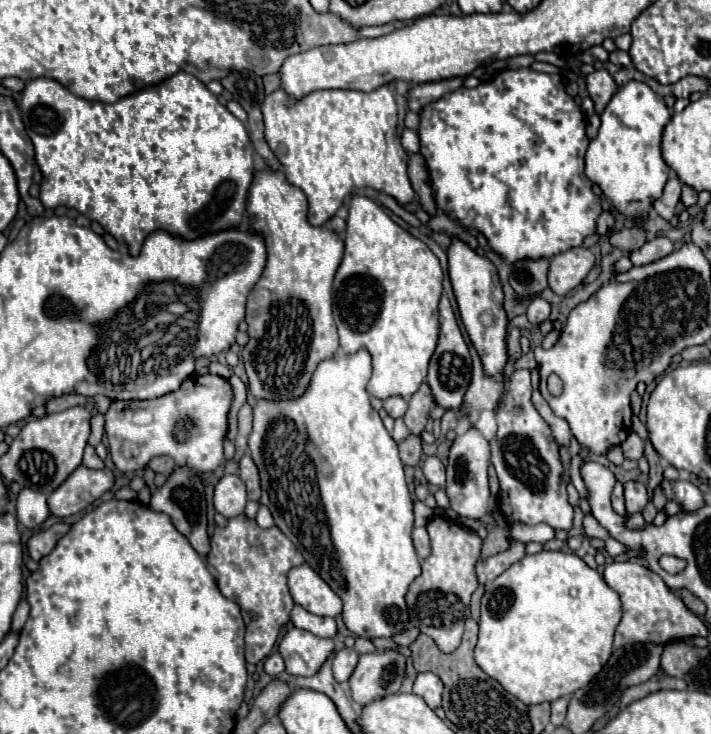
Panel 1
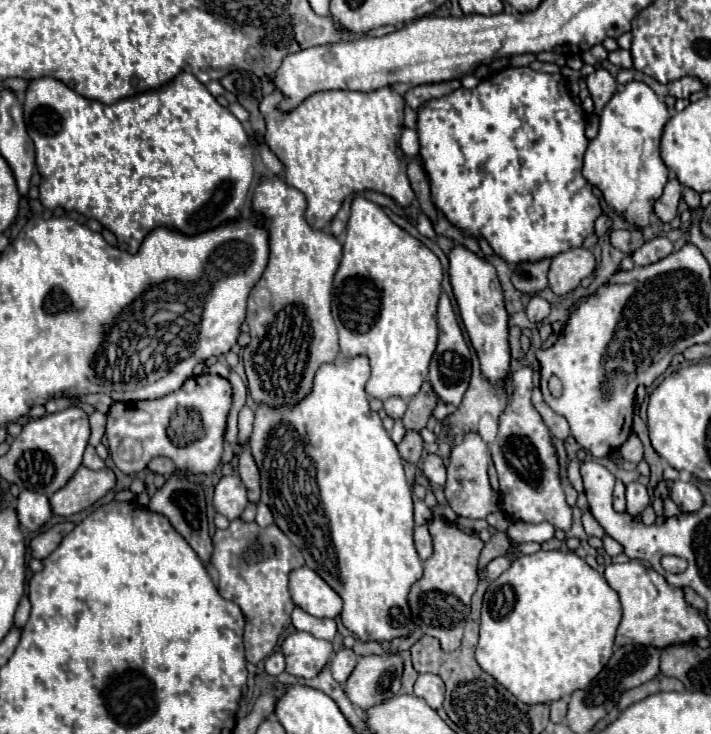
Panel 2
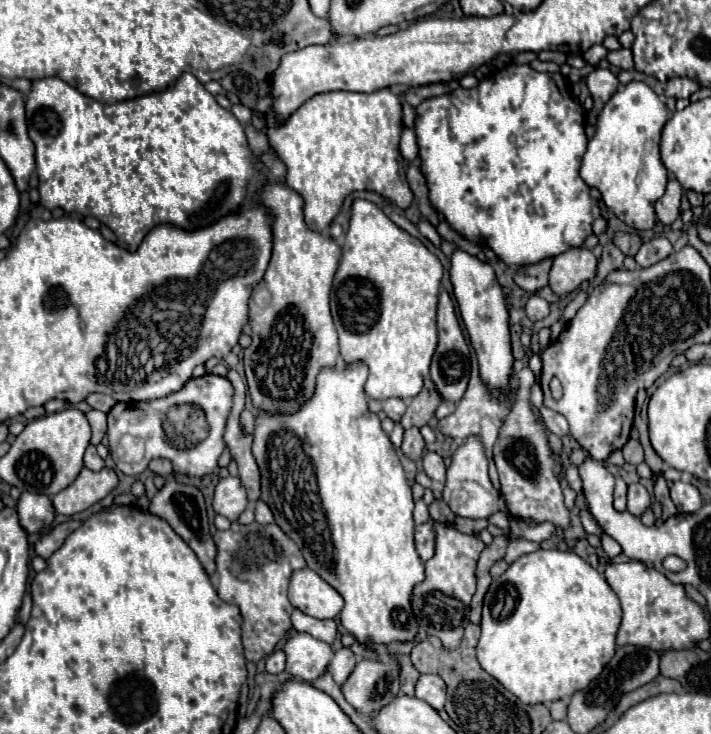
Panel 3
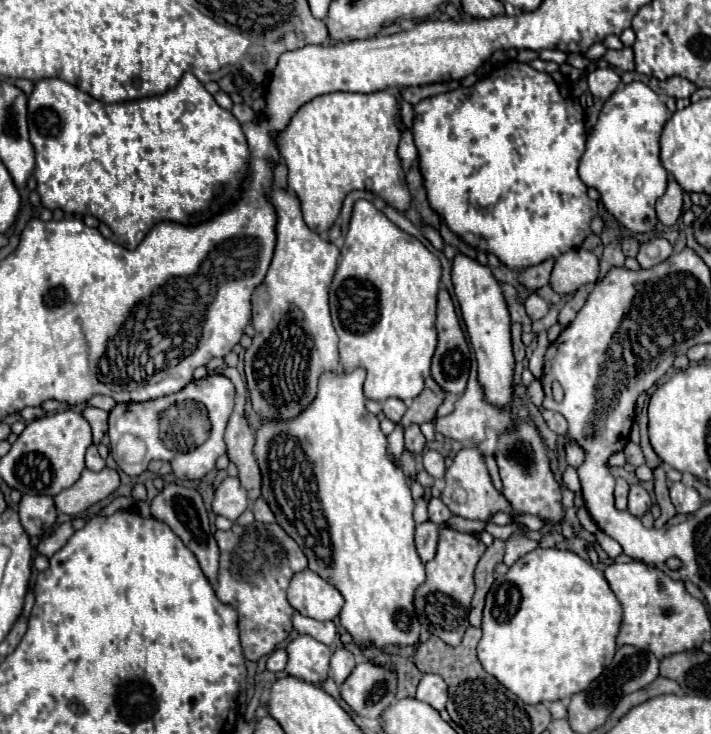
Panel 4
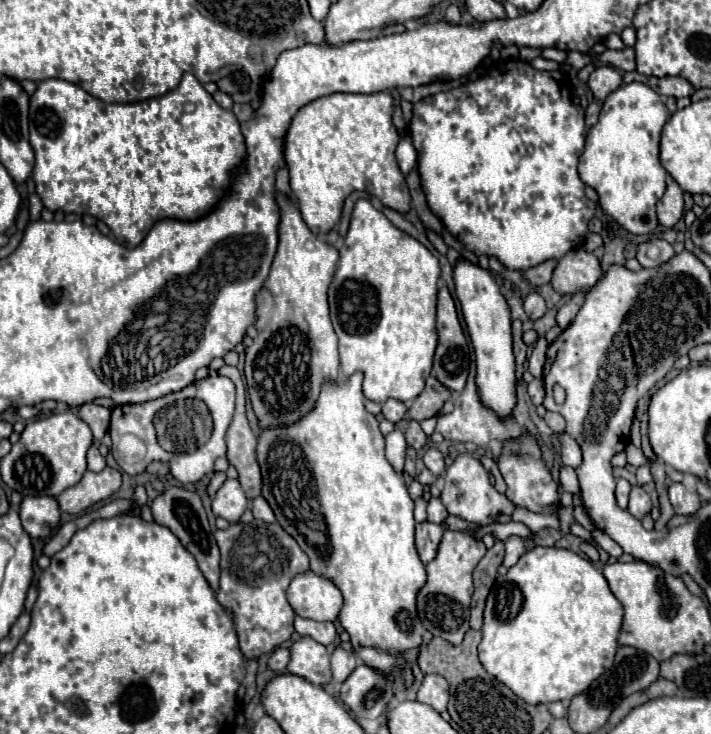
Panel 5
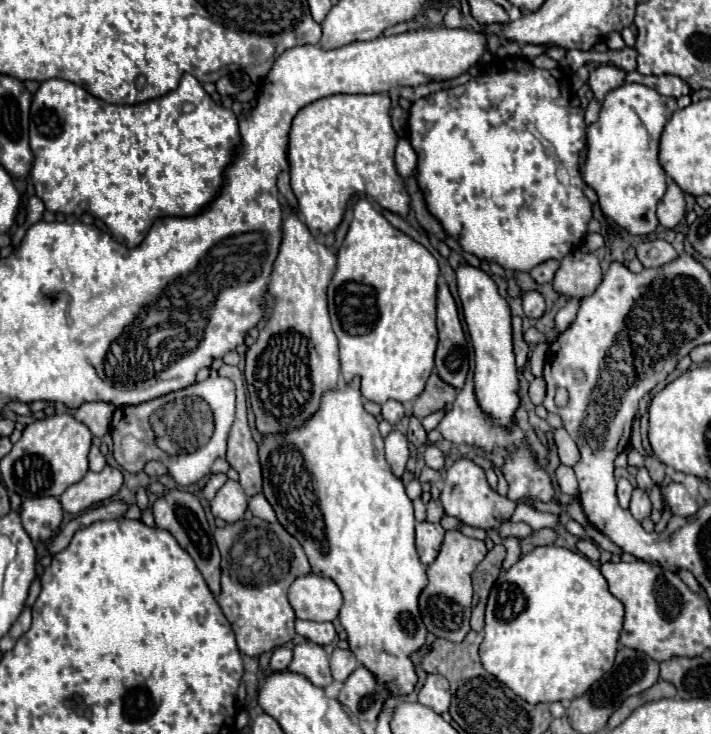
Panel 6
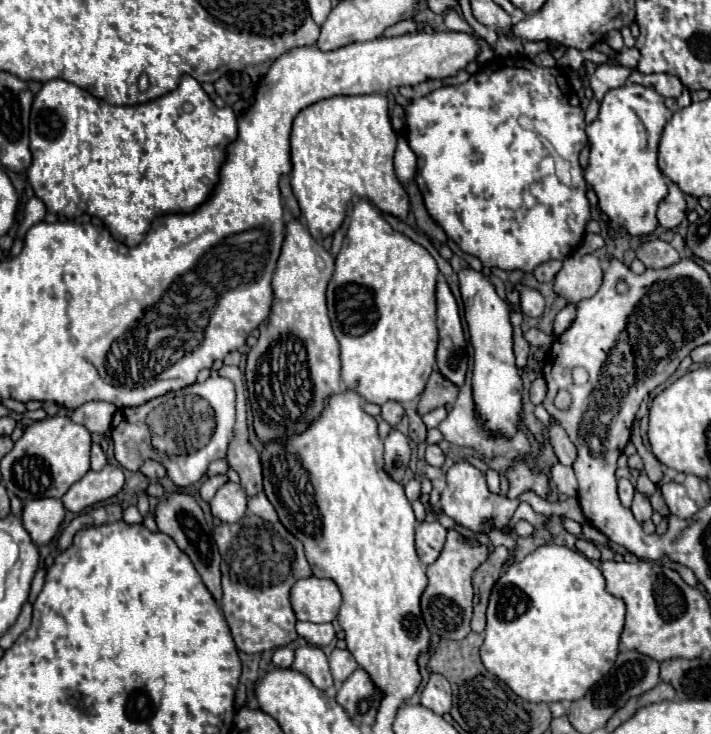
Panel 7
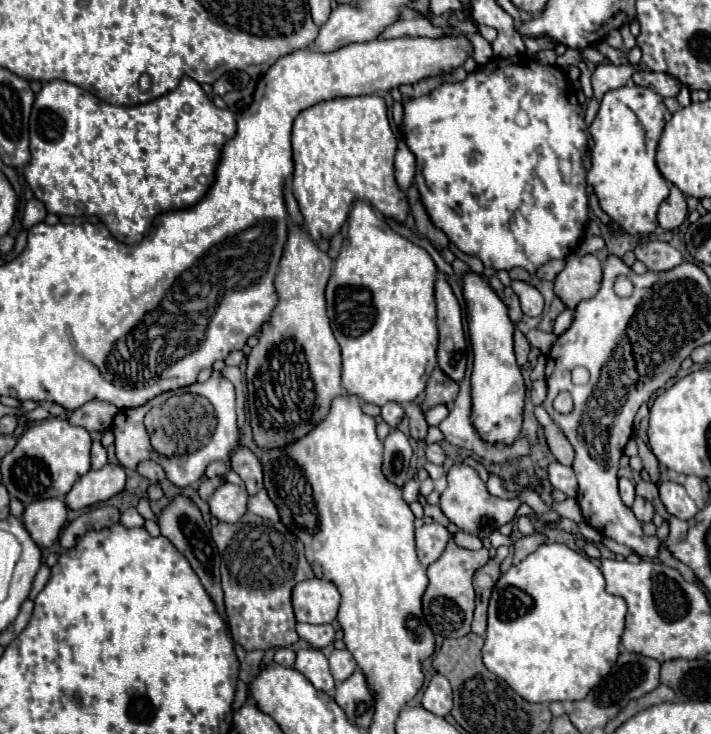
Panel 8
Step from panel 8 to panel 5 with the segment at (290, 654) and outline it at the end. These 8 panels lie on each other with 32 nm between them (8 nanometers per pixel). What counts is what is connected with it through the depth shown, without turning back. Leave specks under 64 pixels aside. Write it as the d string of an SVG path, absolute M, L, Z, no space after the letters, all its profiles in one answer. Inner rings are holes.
M276 648L268 660L268 668L274 672L284 672L286 664L290 660L290 652L286 648Z

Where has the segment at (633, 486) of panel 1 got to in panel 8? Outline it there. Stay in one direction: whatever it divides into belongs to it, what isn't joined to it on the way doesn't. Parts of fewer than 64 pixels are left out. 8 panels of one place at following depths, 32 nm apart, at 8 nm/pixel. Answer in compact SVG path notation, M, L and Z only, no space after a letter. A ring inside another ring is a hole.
M636 496L634 504L632 504L632 512L634 512L634 516L636 516L640 522L650 522L652 516L654 516L652 502L648 502L648 500L642 498L642 496Z

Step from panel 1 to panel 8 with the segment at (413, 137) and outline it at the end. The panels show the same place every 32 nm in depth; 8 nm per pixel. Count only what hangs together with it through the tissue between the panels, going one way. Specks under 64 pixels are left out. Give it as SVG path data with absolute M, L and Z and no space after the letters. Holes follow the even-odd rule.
M404 140L398 142L398 152L396 152L396 160L394 160L394 168L396 168L396 182L402 190L406 190L416 174L416 158L410 152L410 148L406 146Z

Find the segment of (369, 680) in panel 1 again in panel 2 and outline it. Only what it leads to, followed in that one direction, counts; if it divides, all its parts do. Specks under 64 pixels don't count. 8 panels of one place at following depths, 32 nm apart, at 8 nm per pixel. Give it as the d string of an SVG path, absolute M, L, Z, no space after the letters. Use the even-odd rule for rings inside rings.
M398 652L362 656L346 682L346 694L352 704L368 710L398 694L404 660Z

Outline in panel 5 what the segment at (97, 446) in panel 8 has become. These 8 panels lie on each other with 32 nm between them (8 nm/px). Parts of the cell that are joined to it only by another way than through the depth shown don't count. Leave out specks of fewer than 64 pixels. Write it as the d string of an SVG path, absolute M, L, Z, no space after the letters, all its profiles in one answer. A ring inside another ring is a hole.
M90 446L86 458L88 458L88 470L92 470L92 472L100 472L100 470L106 468L106 460L100 456L100 452L98 452L96 446Z

